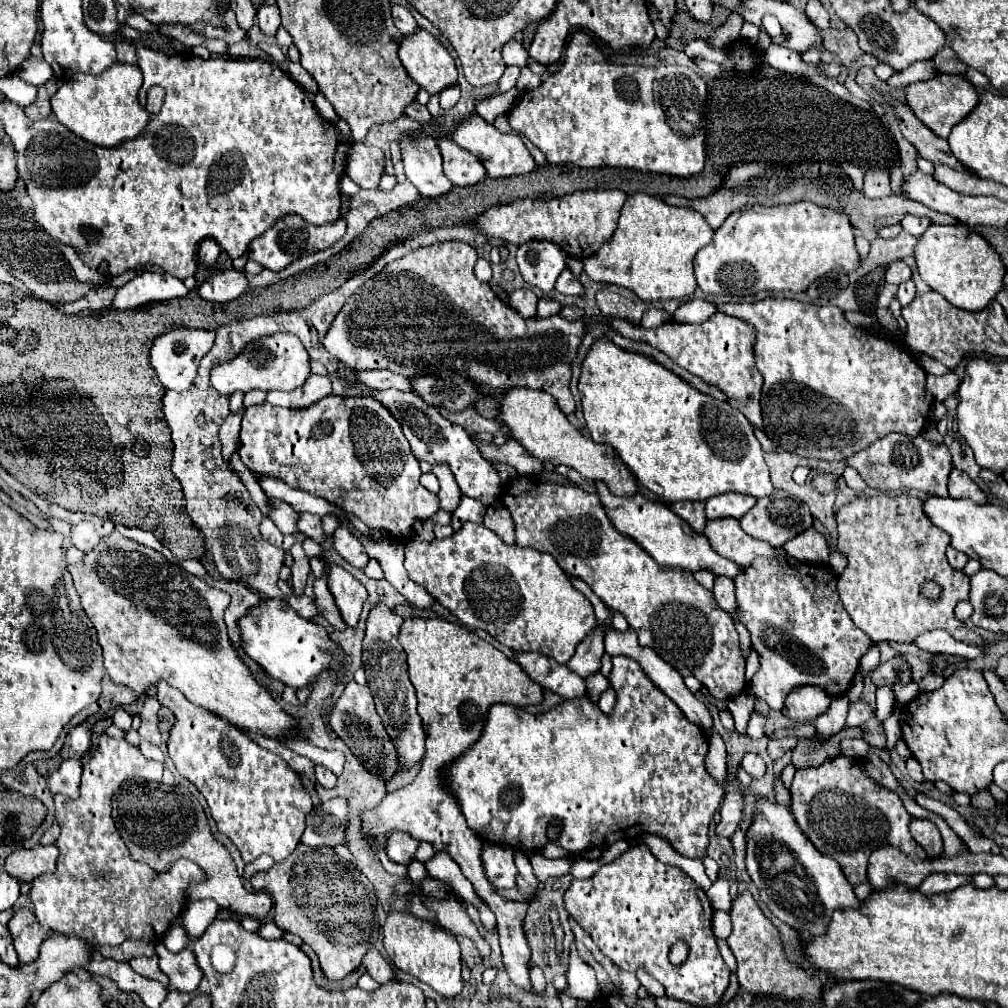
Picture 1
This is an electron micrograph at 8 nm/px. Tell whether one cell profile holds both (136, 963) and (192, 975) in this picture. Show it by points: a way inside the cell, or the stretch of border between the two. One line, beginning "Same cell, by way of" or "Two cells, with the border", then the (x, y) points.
Two cells, with the border (155, 953), (158, 955), (159, 958), (159, 969), (163, 972), (163, 975), (165, 975), (165, 977), (169, 978), (168, 986)

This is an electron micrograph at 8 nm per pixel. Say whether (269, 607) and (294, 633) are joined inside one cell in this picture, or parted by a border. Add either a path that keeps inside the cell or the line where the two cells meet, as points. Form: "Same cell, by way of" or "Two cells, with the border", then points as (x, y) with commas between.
Same cell, by way of (282, 625)

